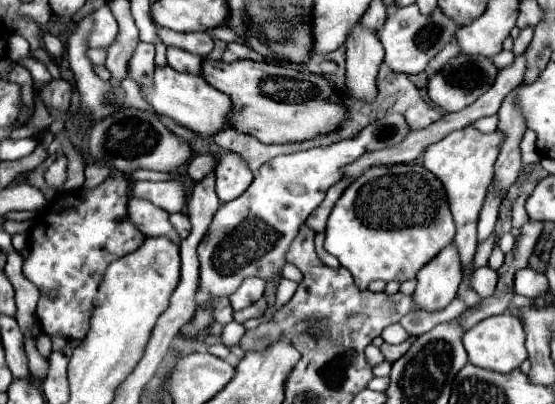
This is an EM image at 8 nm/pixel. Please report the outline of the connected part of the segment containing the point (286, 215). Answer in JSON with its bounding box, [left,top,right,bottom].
[198,114,410,301]

